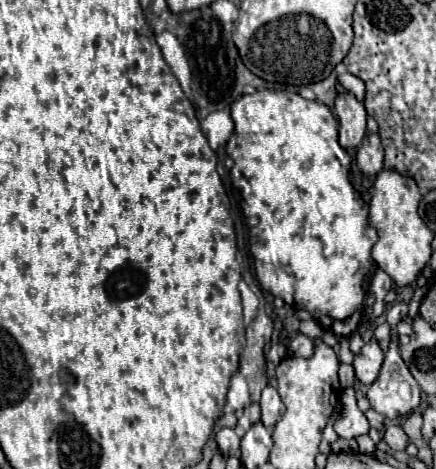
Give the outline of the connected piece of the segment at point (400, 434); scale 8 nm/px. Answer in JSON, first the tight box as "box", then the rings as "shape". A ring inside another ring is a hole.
{"box":[382,425,408,451],"shape":[[[388,425],[384,435],[382,435],[384,443],[392,449],[392,451],[404,451],[406,443],[408,443],[408,435],[402,431],[402,427],[398,425]]]}

